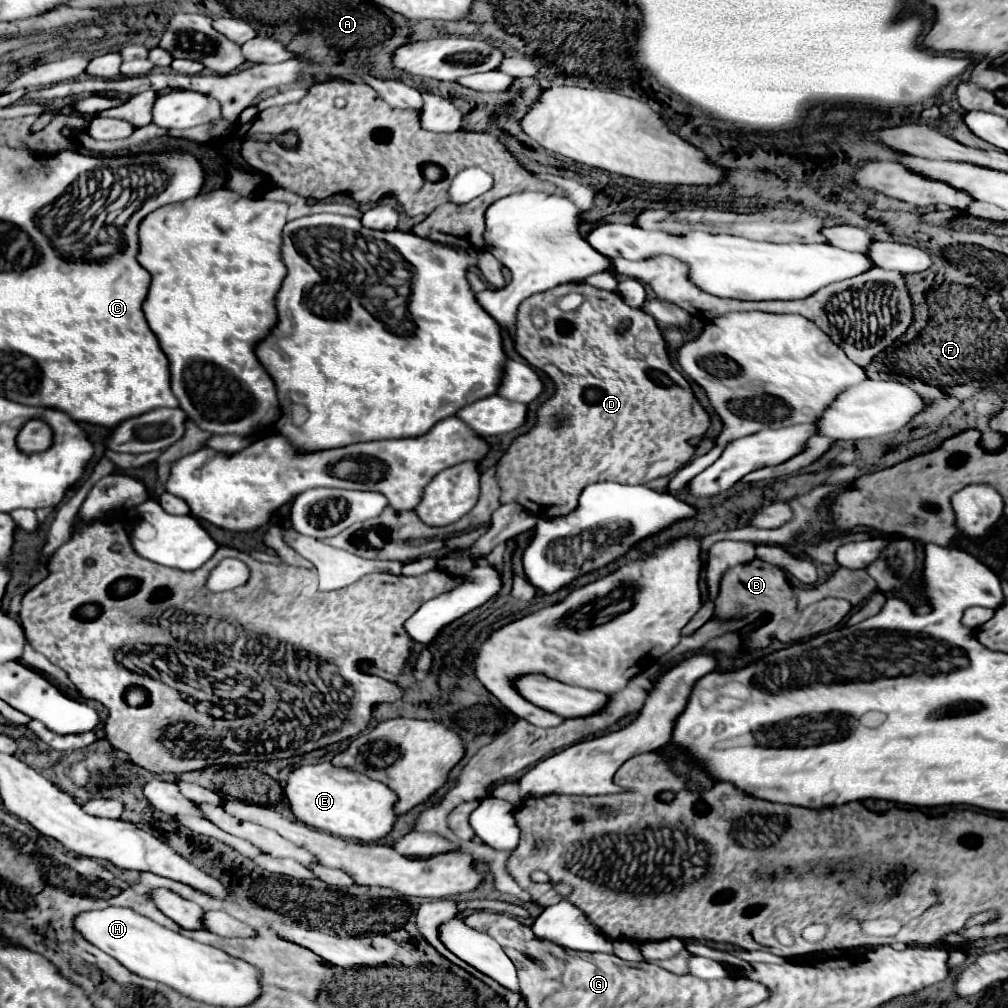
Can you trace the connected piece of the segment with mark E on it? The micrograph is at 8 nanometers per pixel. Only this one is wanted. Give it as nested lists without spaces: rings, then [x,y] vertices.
[[[330,762],[294,768],[288,774],[284,796],[292,814],[300,822],[340,838],[376,842],[382,836],[390,834],[396,820],[396,794],[388,786],[368,778],[366,774],[332,766]]]

